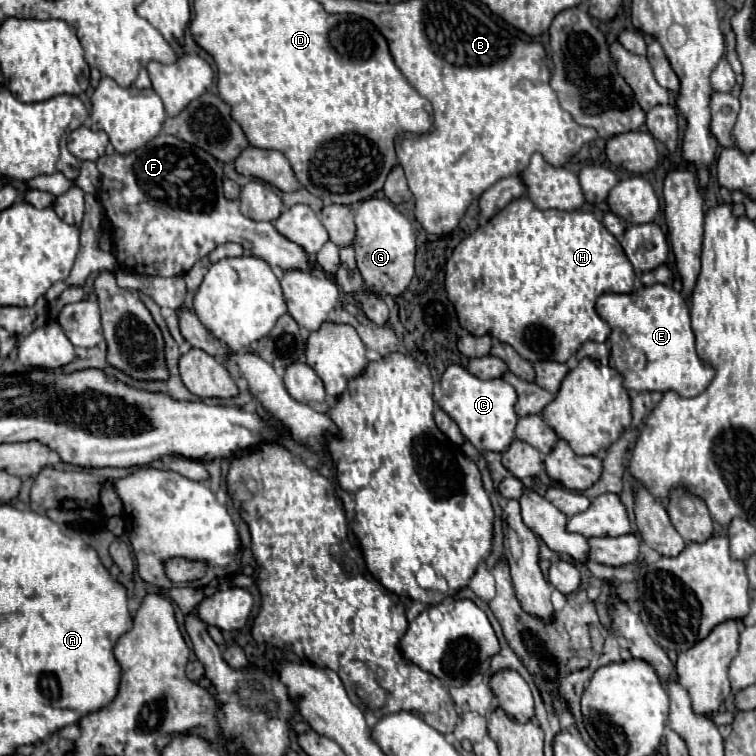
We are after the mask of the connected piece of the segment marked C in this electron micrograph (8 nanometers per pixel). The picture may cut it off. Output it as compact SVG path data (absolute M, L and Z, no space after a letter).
M449 366L441 378L443 398L439 406L459 424L463 436L481 452L505 452L515 440L517 392L501 378L479 380L463 366Z

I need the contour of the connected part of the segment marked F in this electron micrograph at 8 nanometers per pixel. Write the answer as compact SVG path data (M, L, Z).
M161 132L151 142L141 146L137 152L99 158L97 168L101 172L99 200L115 230L117 262L121 266L129 266L123 270L131 274L183 276L199 258L205 258L211 250L225 242L241 244L253 256L265 260L271 268L279 268L283 272L311 272L315 266L309 254L299 244L281 236L271 222L255 222L239 212L239 200L225 200L221 164L215 158L211 158L211 154L207 154L205 150L199 150L197 146L183 142L177 136Z

